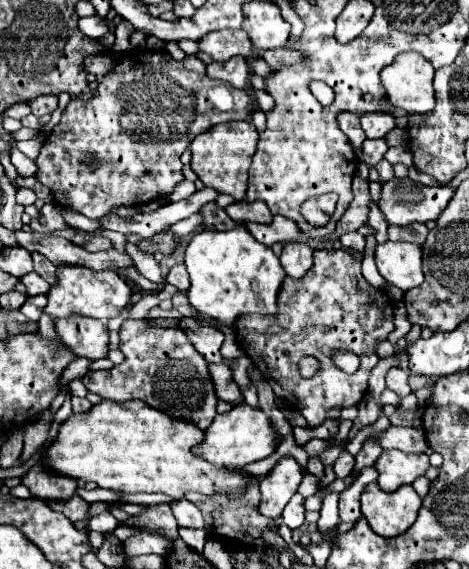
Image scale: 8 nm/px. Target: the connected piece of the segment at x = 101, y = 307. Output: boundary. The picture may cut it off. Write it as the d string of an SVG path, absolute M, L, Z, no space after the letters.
M58 265L56 277L58 281L56 285L50 287L46 295L48 305L44 307L44 313L48 313L52 319L70 317L72 313L84 315L84 317L110 319L110 317L116 317L132 297L130 285L116 271L92 271L80 265Z

